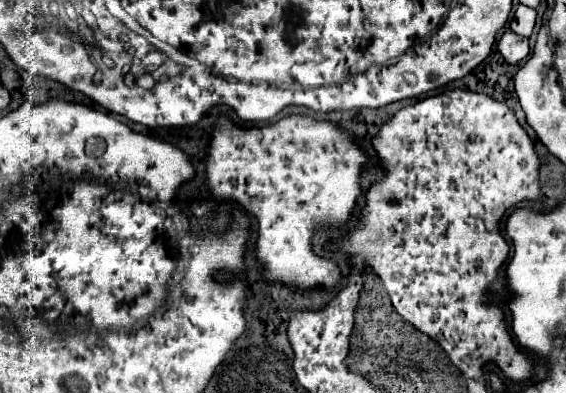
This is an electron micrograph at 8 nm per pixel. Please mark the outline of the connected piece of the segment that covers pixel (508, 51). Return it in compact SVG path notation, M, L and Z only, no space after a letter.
M507 29L507 31L501 35L501 39L499 39L499 43L497 43L497 49L499 49L499 53L503 55L503 59L505 59L507 63L515 65L515 63L523 61L523 59L529 55L529 39L513 33L511 29Z

